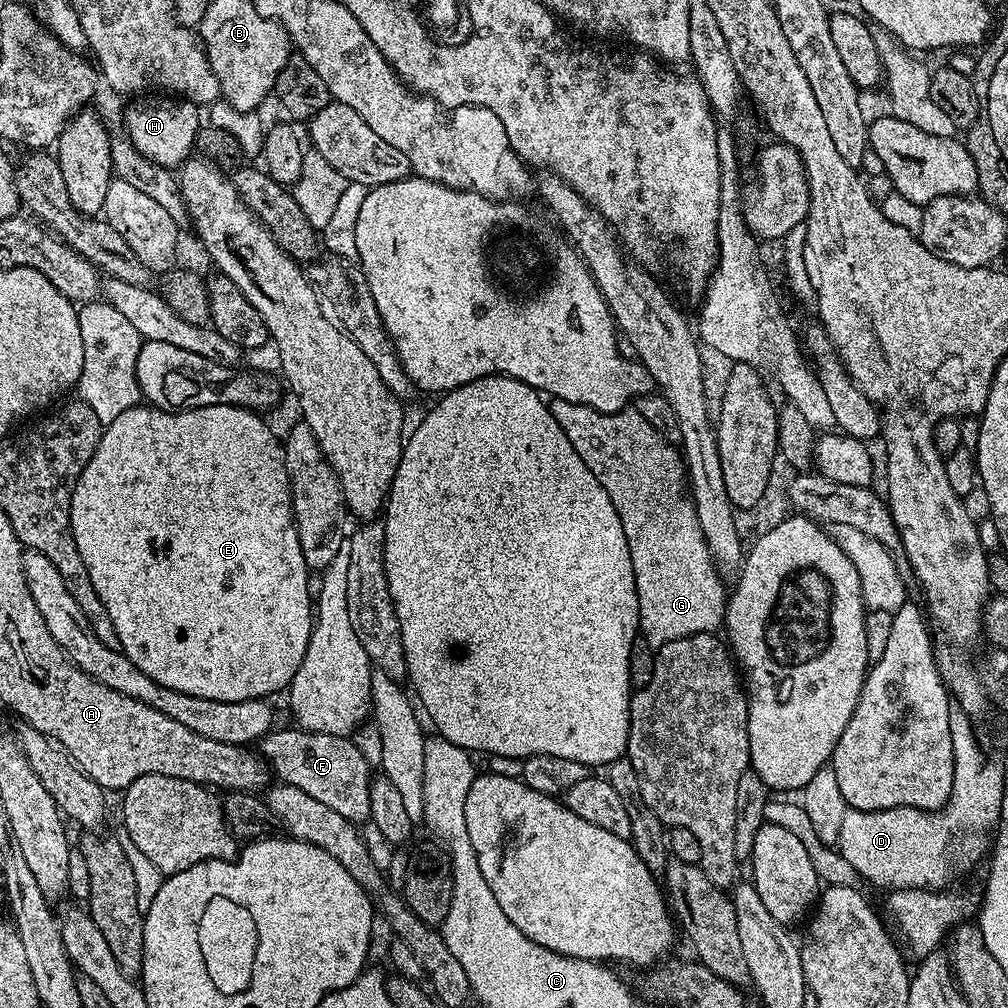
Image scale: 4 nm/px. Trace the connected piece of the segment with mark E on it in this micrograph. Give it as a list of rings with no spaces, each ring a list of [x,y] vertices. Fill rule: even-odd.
[[[215,404],[214,406],[202,406],[190,408],[186,412],[166,412],[162,408],[151,406],[137,406],[128,408],[122,414],[118,414],[112,420],[107,421],[106,427],[101,431],[100,441],[82,474],[76,483],[76,489],[72,492],[72,533],[74,542],[78,546],[78,554],[82,554],[82,562],[86,562],[86,574],[90,574],[90,582],[94,582],[94,590],[98,590],[98,598],[102,598],[102,606],[106,606],[106,614],[110,614],[110,622],[118,634],[120,651],[142,674],[154,678],[162,686],[170,686],[170,690],[178,690],[182,694],[194,694],[198,698],[210,698],[218,702],[242,702],[243,700],[263,700],[272,698],[275,692],[283,693],[291,684],[294,674],[298,674],[298,666],[302,666],[302,658],[306,658],[306,646],[310,642],[312,622],[314,619],[314,596],[308,593],[308,575],[310,569],[306,558],[302,558],[302,546],[298,542],[298,530],[296,519],[292,513],[292,491],[288,485],[286,474],[286,462],[284,461],[284,445],[281,437],[272,433],[272,428],[263,420],[263,415],[257,414],[250,408],[239,408],[233,404]]]

